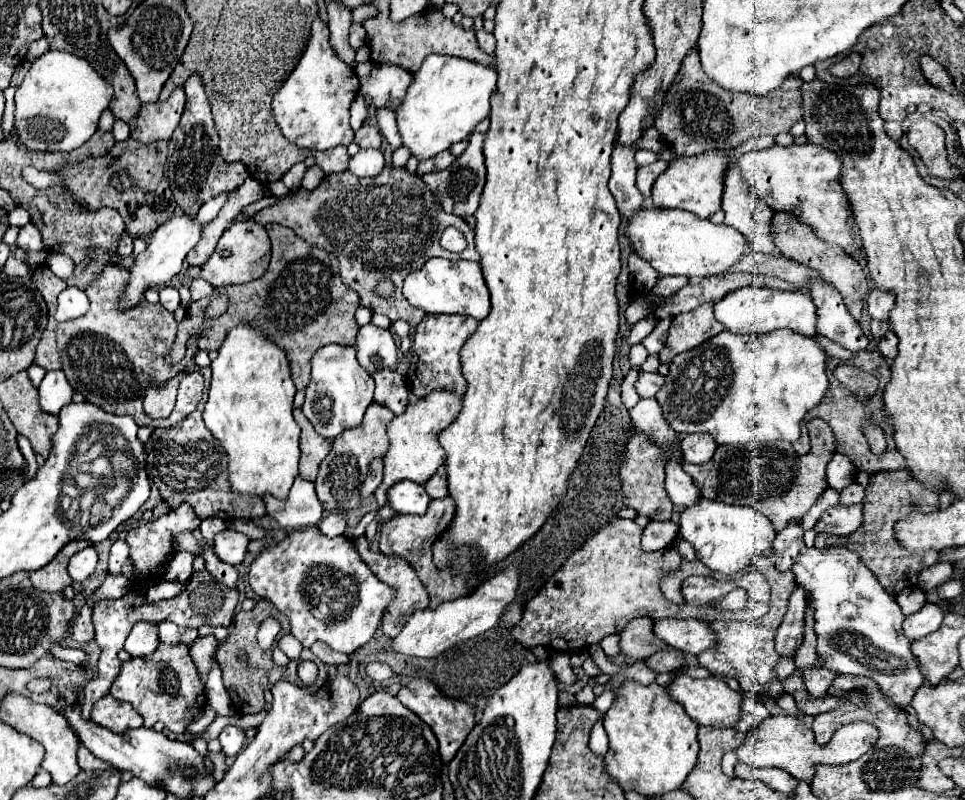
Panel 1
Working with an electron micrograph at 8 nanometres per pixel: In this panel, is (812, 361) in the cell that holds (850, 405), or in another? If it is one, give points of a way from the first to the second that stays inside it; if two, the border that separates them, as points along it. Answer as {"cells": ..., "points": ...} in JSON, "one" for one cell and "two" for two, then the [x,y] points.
{"cells":"two","points":[[801,432],[801,423],[806,414],[815,407],[818,407],[818,404],[822,402],[828,393],[830,381],[826,372],[826,366],[829,357]]}

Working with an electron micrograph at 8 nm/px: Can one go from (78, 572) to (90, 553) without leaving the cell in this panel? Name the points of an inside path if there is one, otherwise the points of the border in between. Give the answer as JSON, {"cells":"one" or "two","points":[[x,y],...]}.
{"cells":"one","points":[[82,570]]}

